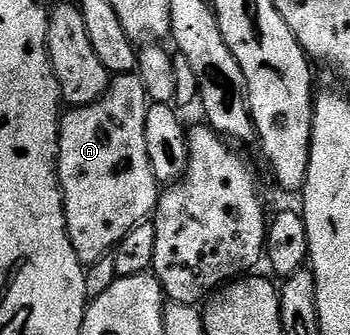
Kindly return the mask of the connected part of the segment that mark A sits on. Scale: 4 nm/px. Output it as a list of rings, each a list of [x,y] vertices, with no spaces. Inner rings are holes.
[[[134,72],[116,75],[110,81],[109,91],[99,100],[86,106],[74,106],[62,113],[57,141],[57,184],[63,196],[67,236],[71,240],[71,248],[75,248],[75,256],[79,256],[83,264],[110,257],[123,236],[146,221],[157,209],[159,183],[151,172],[145,132],[150,105],[141,75]]]

